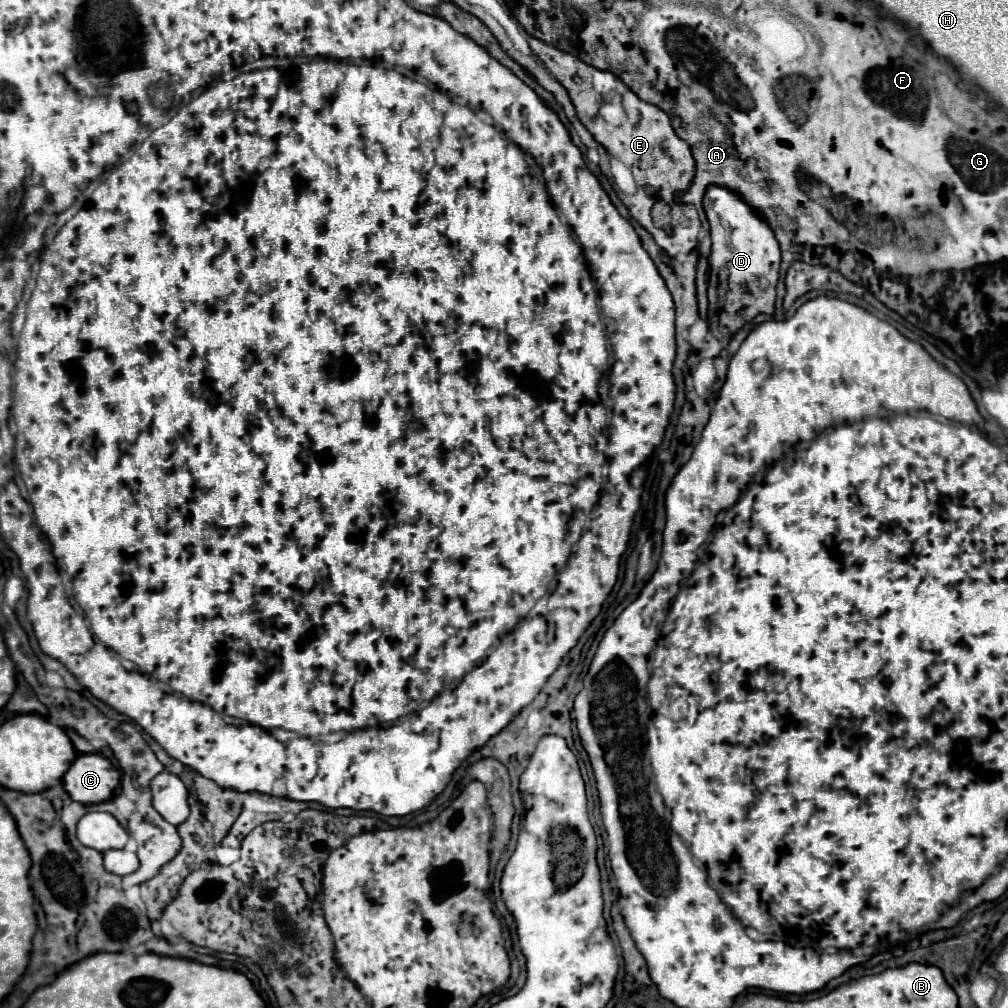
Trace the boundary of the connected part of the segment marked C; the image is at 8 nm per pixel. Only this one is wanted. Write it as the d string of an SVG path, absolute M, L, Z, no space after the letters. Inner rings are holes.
M78 754L64 774L64 788L80 804L98 804L112 798L120 772L102 754Z

